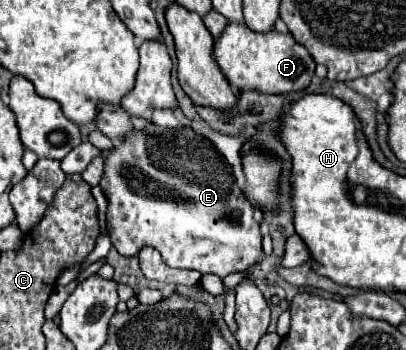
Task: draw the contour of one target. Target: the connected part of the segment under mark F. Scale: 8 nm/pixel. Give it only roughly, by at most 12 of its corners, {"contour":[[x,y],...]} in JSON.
{"contour":[[228,23],[214,59],[234,89],[302,91],[316,67],[290,33]]}

